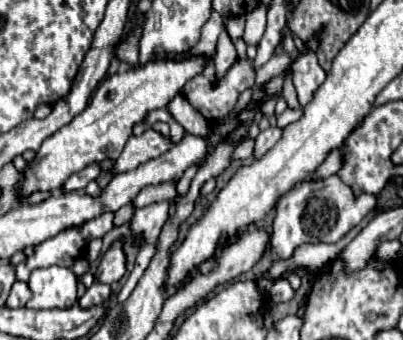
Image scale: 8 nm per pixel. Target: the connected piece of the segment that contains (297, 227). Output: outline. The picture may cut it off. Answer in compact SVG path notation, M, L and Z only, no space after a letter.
M337 174L325 182L301 182L277 202L277 218L273 222L271 246L275 260L289 260L301 244L335 244L353 230L377 204L379 194L355 194Z

